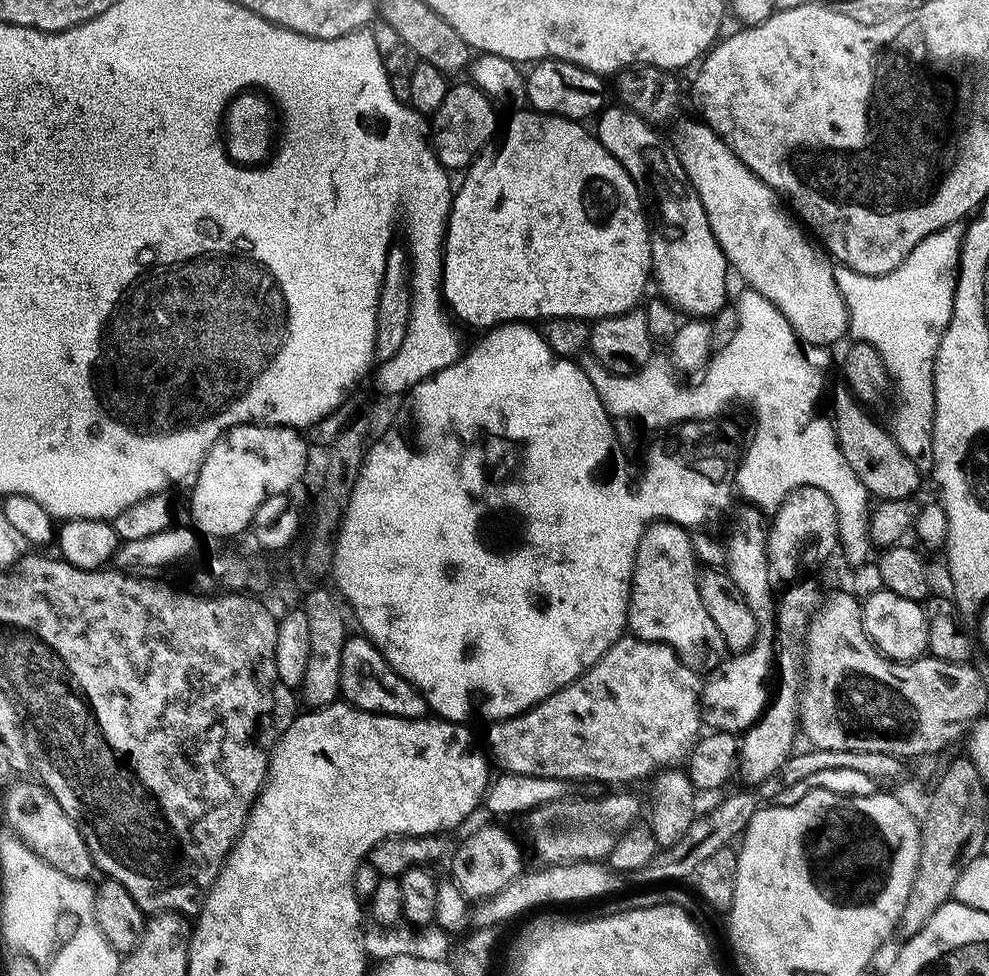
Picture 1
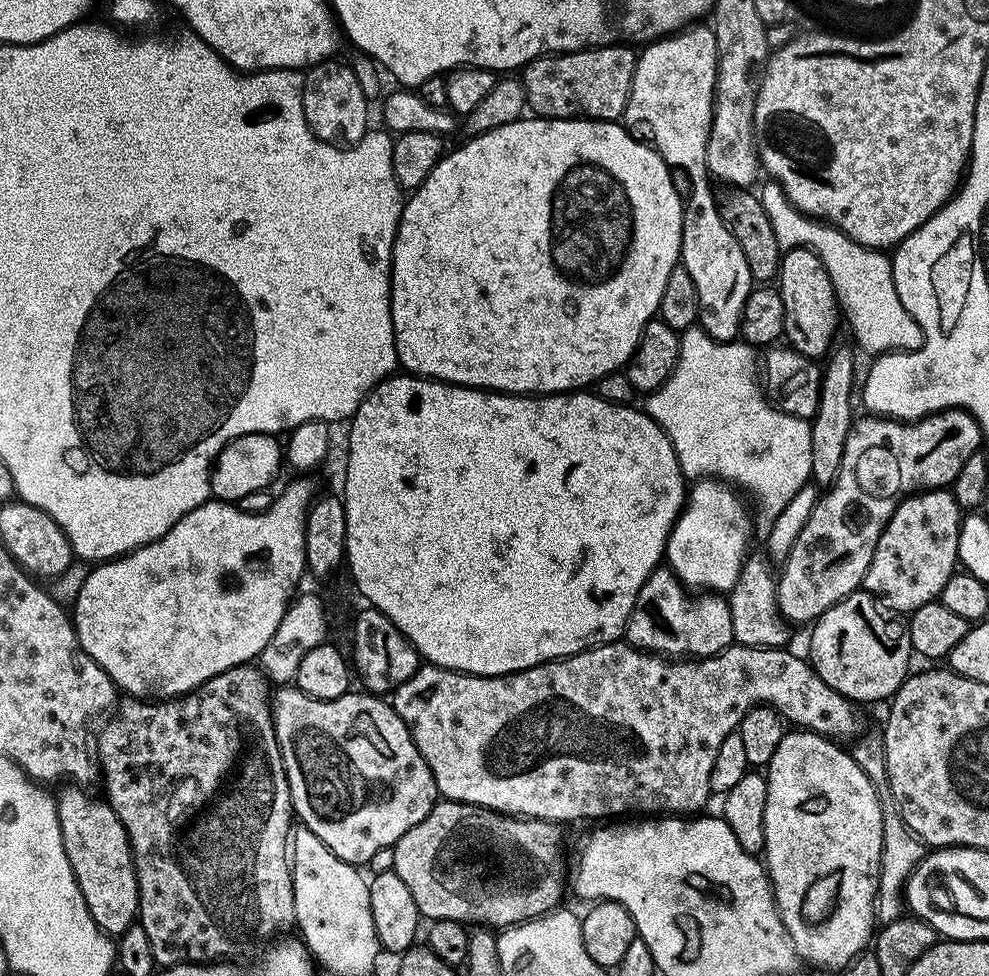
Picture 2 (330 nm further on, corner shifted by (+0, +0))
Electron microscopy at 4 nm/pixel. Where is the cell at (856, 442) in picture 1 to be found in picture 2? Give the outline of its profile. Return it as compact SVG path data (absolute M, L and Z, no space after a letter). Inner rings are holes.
M796 248L792 252L784 252L780 261L778 287L782 294L782 302L786 302L784 331L790 348L808 360L823 361L837 343L835 340L840 332L842 307L836 298L834 282L822 258L818 258L818 254L808 248Z

